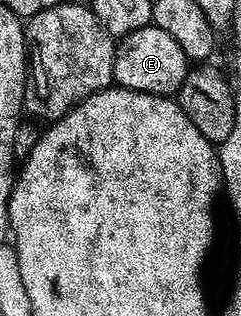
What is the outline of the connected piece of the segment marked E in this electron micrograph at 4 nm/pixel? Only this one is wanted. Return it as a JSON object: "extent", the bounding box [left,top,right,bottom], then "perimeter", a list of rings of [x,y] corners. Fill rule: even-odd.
{"extent":[114,23,188,96],"perimeter":[[[149,23],[132,34],[121,37],[114,49],[114,84],[120,88],[147,92],[153,96],[170,96],[177,93],[188,71],[184,50],[164,30]]]}

